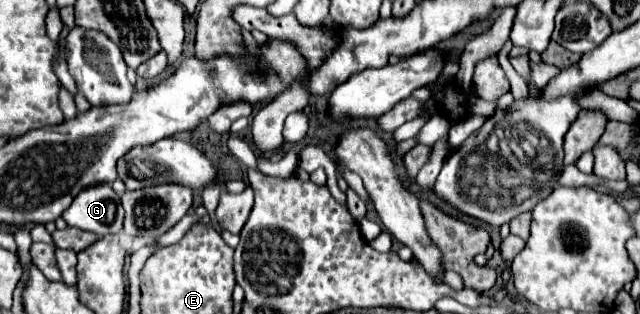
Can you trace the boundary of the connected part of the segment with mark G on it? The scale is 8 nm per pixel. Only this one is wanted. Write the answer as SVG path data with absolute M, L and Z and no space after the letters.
M94 185L84 189L84 193L72 201L72 205L62 213L62 219L70 227L104 237L122 231L124 209L120 197L110 185Z

